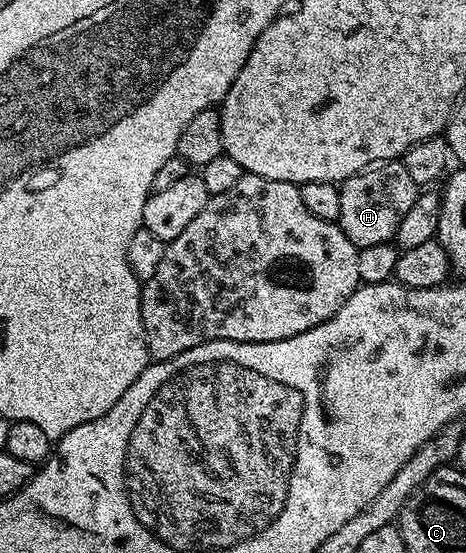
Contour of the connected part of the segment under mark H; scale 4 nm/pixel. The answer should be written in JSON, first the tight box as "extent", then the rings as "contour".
{"extent":[337,161,419,249],"contour":[[[386,161],[355,173],[340,184],[337,223],[358,249],[390,242],[399,229],[399,221],[407,217],[407,209],[415,205],[419,188],[400,161]]]}

